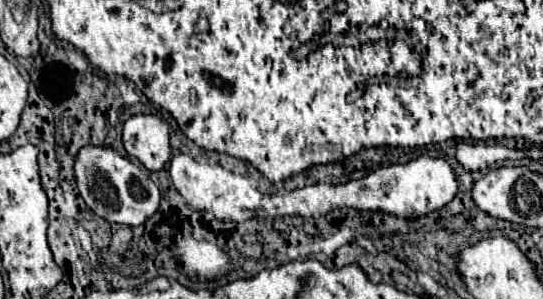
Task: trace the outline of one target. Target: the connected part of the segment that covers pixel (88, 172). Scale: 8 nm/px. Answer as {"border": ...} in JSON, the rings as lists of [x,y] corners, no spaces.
{"border":[[[85,144],[75,156],[75,180],[85,204],[101,218],[127,226],[139,226],[159,208],[161,192],[143,168],[121,156],[117,150],[97,144]]]}

